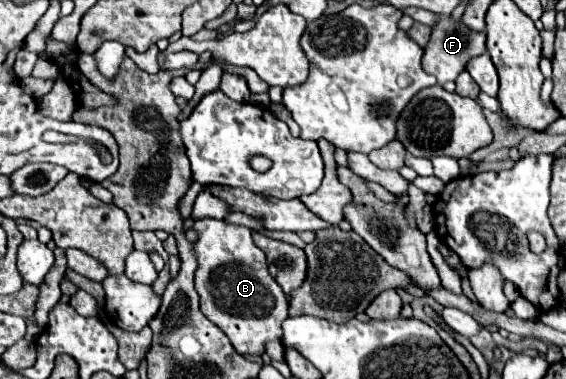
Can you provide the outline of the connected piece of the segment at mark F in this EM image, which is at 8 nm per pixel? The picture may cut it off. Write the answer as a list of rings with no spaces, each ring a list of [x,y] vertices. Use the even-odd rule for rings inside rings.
[[[442,16],[442,20],[432,28],[432,36],[428,46],[424,48],[422,56],[422,68],[424,72],[438,78],[438,84],[442,86],[448,80],[456,80],[458,74],[466,68],[466,62],[472,56],[478,56],[486,50],[486,36],[482,32],[470,32],[462,22],[452,22],[450,16]]]

